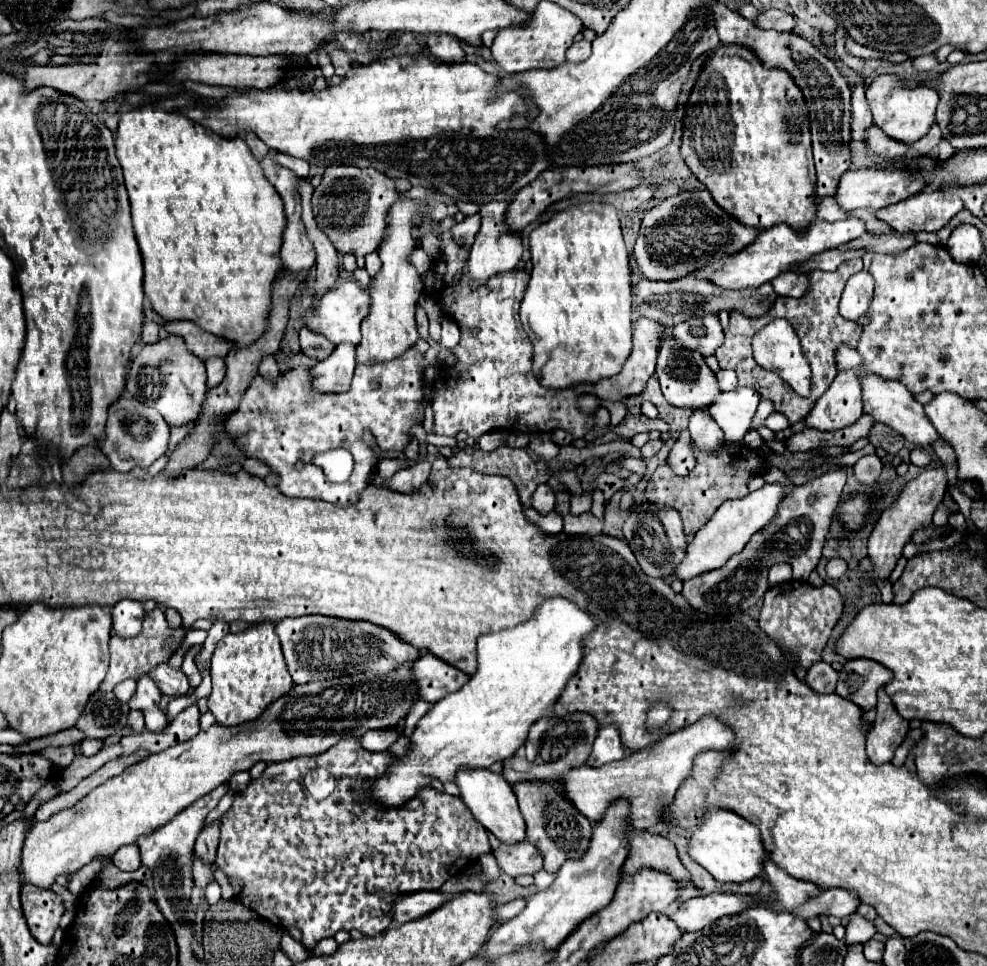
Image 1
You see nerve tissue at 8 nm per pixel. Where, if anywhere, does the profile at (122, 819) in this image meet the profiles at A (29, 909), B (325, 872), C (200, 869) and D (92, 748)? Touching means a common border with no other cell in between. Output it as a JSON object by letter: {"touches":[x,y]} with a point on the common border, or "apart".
{"A":{"touches":[35,887]},"B":{"touches":[318,754]},"C":"apart","D":"apart"}

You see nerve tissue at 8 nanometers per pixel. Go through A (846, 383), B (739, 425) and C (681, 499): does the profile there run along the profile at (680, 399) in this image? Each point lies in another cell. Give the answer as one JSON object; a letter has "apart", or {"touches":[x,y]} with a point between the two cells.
{"A":"apart","B":{"touches":[713,399]},"C":"apart"}

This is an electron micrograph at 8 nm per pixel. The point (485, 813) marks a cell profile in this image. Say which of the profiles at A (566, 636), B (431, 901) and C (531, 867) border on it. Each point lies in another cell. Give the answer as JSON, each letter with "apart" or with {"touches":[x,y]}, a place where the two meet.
{"A":{"touches":[468,769]},"B":"apart","C":{"touches":[513,843]}}

